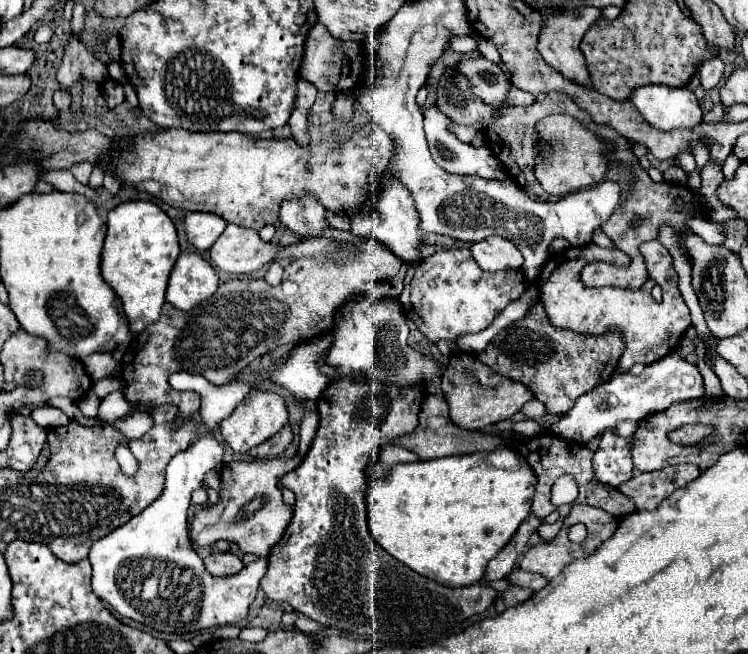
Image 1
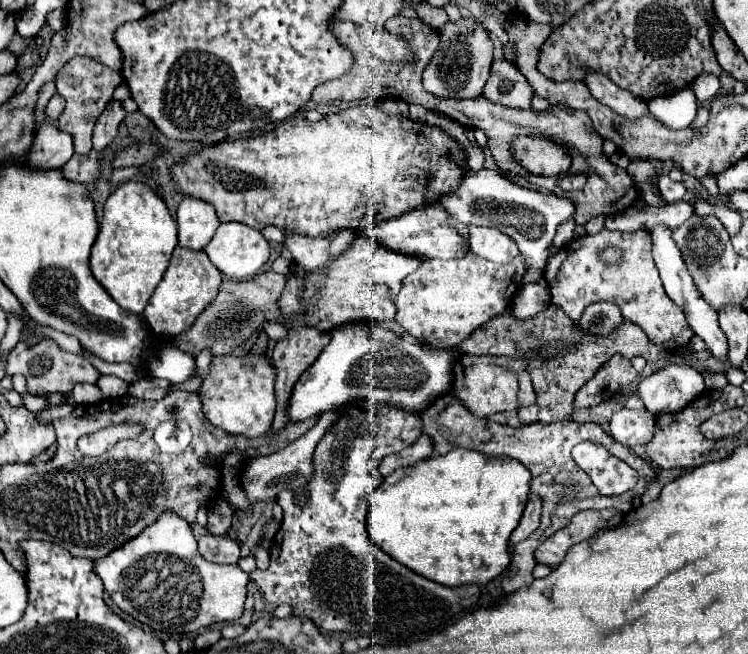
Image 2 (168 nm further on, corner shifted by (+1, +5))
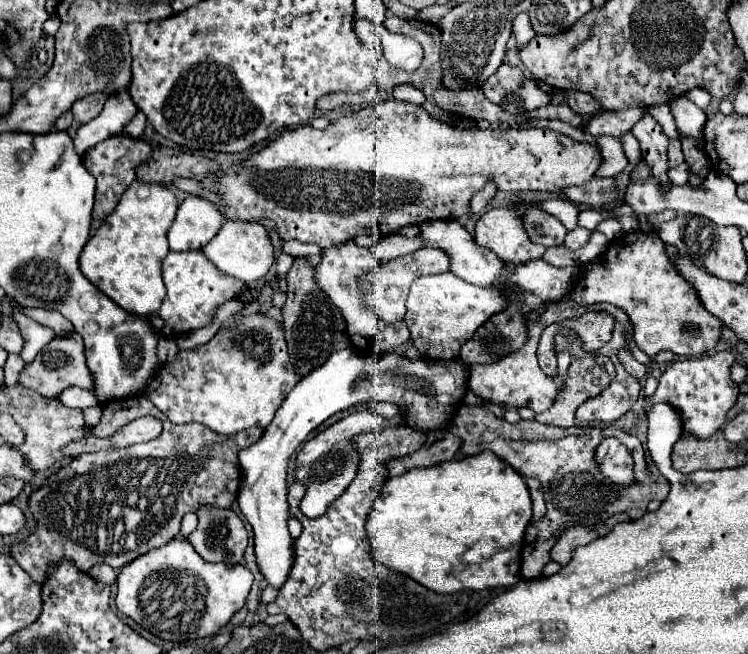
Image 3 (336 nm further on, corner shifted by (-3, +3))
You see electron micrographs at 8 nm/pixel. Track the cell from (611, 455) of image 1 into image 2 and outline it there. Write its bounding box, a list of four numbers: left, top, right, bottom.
[609,406,656,448]

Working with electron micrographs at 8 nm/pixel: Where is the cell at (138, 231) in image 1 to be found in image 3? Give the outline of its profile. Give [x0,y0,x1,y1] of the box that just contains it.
[79,180,177,316]

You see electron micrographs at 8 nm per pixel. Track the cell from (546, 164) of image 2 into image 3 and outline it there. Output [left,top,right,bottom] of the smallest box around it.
[217,100,601,248]

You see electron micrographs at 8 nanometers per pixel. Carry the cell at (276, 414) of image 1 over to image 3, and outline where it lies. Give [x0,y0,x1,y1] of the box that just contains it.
[145,314,299,434]

